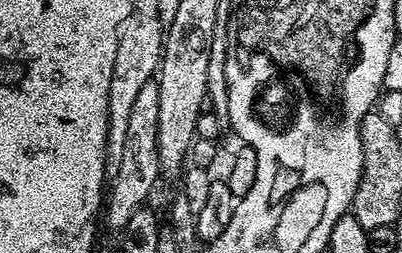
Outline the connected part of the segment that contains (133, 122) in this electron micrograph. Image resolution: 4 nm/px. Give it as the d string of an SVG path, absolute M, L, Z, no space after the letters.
M155 79L148 80L139 91L130 109L127 135L121 159L121 167L116 178L106 188L106 207L102 212L102 220L116 230L122 230L126 222L130 222L134 210L145 207L149 203L148 195L152 186L160 178L160 163L157 158L159 95Z

